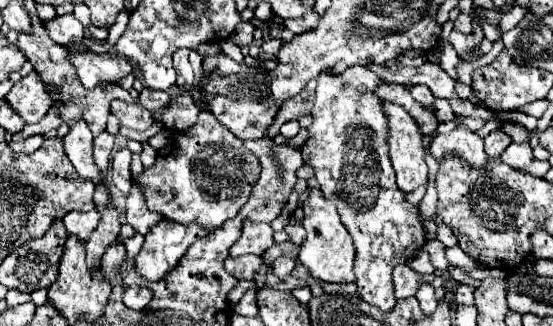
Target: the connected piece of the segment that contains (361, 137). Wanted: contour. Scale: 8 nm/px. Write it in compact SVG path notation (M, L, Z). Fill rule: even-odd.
M350 66L342 74L320 72L312 108L314 120L306 128L310 136L300 150L304 162L316 170L324 196L336 202L338 216L354 240L358 296L380 310L392 310L396 304L392 268L408 262L424 246L426 236L418 208L410 206L396 186L388 158L388 116L376 94L380 84L384 82L364 66Z

